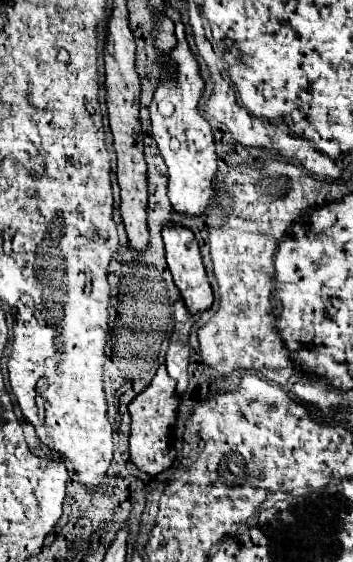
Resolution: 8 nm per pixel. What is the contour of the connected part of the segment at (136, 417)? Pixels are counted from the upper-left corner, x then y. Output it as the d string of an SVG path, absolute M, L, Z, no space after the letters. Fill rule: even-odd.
M165 365L159 367L151 385L129 403L129 415L131 415L129 459L139 471L151 477L169 469L175 459L175 449L171 447L169 437L171 437L173 423L177 417L177 407L179 407L179 395L175 395L175 381L167 375Z

